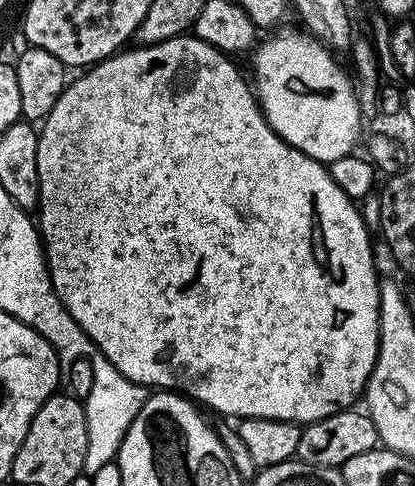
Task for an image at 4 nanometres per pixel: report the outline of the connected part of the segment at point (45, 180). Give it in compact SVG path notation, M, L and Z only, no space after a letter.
M184 33L175 39L166 39L160 43L135 45L132 48L132 51L120 50L110 59L102 59L101 62L86 68L85 73L80 74L83 75L80 79L72 78L61 93L57 105L53 105L53 109L47 114L46 119L42 120L41 126L38 128L37 177L41 177L41 193L37 208L37 226L47 256L47 271L51 275L51 283L55 287L57 297L63 300L73 321L77 321L77 325L81 325L83 332L99 346L103 356L118 371L125 373L125 377L129 377L134 383L150 385L155 389L174 389L176 392L190 397L196 404L202 405L204 408L212 407L213 410L220 411L223 414L220 416L235 415L236 420L261 417L262 419L276 419L277 421L306 425L350 408L354 404L351 402L358 395L360 398L366 392L367 382L373 373L379 352L380 276L375 275L375 255L371 252L372 232L366 221L363 220L363 212L357 206L356 200L350 199L341 189L341 185L337 185L337 181L333 181L330 170L324 164L318 163L313 157L309 157L305 152L298 151L296 147L286 143L268 125L252 84L248 80L247 83L243 80L242 73L227 60L230 58L224 52L195 38L191 33Z

